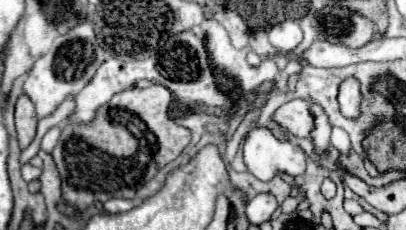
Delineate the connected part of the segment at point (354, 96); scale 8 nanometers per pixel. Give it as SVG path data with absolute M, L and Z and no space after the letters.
M354 78L346 80L340 86L340 110L344 116L354 118L358 116L358 106L360 106L360 90L358 90L358 82Z

